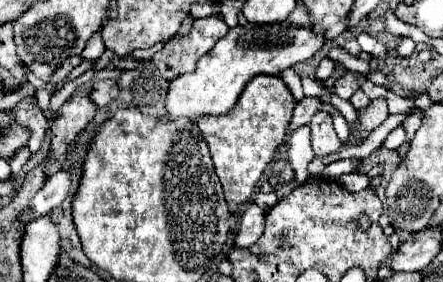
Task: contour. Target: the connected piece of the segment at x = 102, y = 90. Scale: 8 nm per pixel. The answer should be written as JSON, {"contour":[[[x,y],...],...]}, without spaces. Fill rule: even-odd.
{"contour":[[[99,80],[91,88],[91,100],[97,108],[107,108],[111,100],[115,100],[119,94],[119,84],[117,80]]]}

